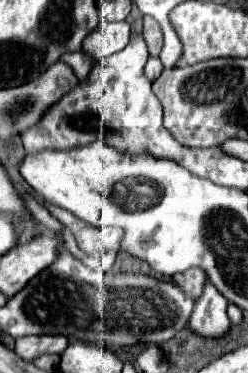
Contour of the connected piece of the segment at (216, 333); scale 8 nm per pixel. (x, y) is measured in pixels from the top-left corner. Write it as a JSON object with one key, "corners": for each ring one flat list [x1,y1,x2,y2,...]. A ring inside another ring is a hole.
{"corners":[[204,286,204,294,196,300,196,310,190,318,190,330,202,338,224,338,230,332,230,320,226,314,228,300,214,290]]}

